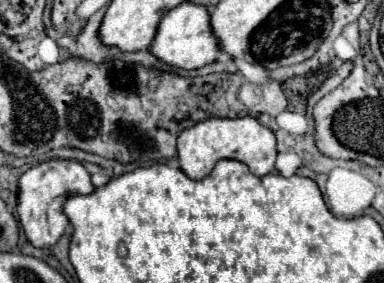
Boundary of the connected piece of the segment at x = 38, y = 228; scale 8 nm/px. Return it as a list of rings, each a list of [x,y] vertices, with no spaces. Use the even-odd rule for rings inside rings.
[[[50,160],[32,166],[20,176],[18,182],[18,216],[26,232],[26,238],[36,248],[50,248],[58,242],[68,226],[68,218],[62,212],[62,204],[68,194],[90,194],[94,190],[88,170],[76,160]]]

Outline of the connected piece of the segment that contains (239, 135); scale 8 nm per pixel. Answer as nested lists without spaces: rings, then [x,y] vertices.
[[[244,116],[244,118],[208,118],[192,128],[186,128],[178,136],[178,160],[182,172],[192,178],[200,180],[208,176],[214,168],[214,164],[222,158],[234,158],[244,162],[254,176],[266,176],[274,172],[276,162],[276,136],[270,128],[262,126],[256,118]]]

